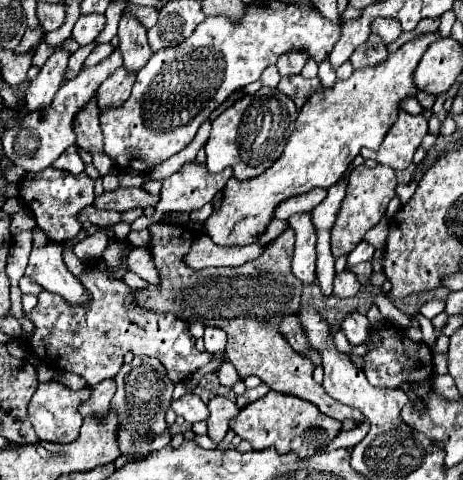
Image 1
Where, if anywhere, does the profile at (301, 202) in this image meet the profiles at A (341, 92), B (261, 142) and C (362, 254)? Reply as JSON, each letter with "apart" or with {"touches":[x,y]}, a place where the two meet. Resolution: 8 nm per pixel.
{"A":{"touches":[297,194]},"B":"apart","C":"apart"}

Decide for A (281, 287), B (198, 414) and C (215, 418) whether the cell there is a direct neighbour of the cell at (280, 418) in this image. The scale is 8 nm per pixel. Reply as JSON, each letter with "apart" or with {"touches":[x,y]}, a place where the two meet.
{"A":{"touches":[309,402]},"B":"apart","C":{"touches":[234,418]}}

